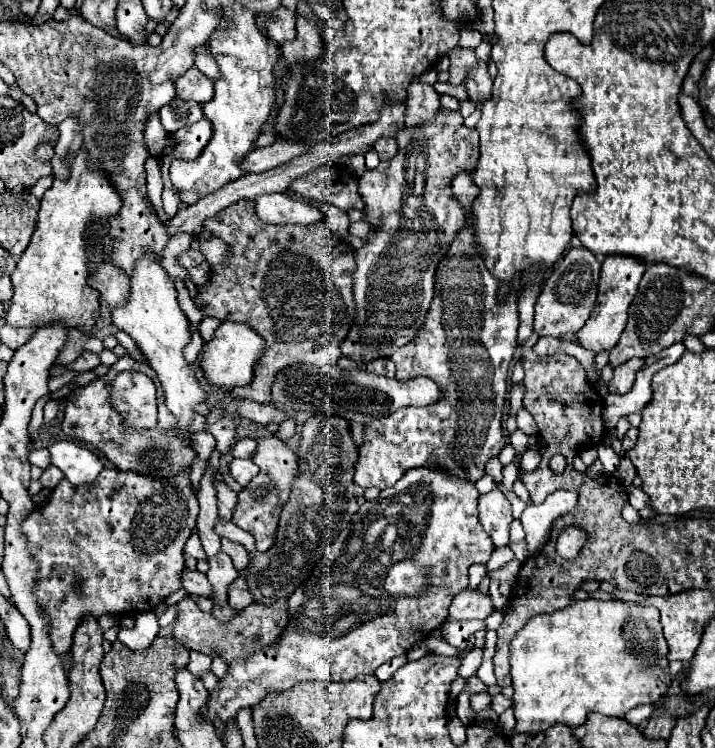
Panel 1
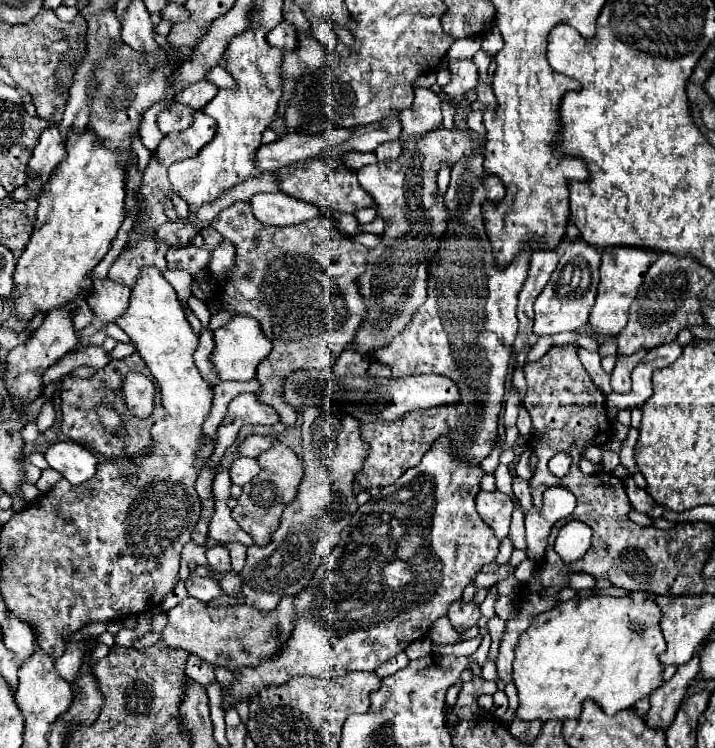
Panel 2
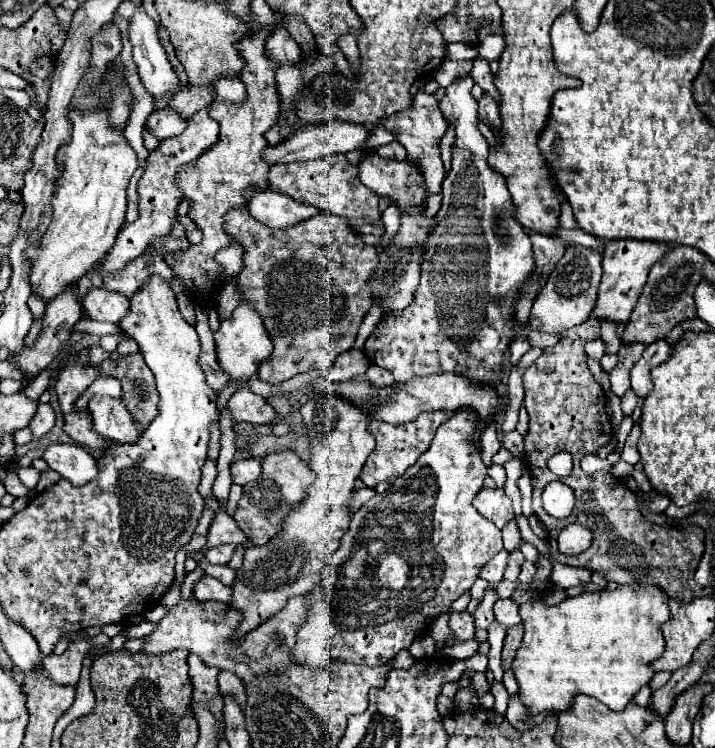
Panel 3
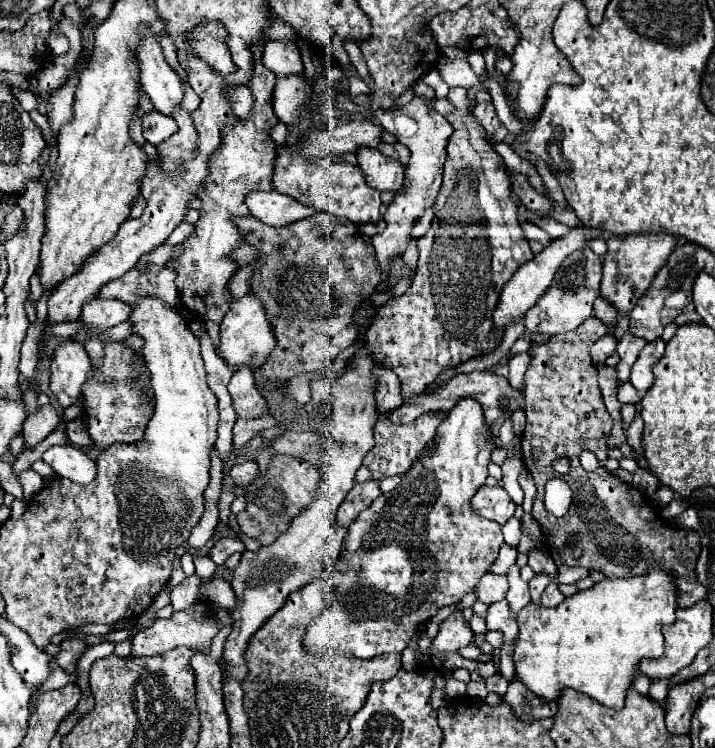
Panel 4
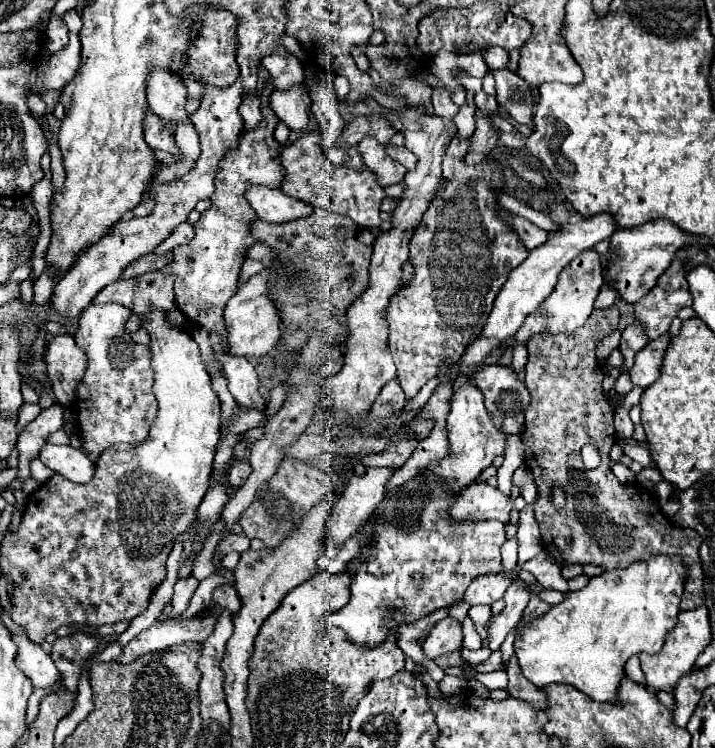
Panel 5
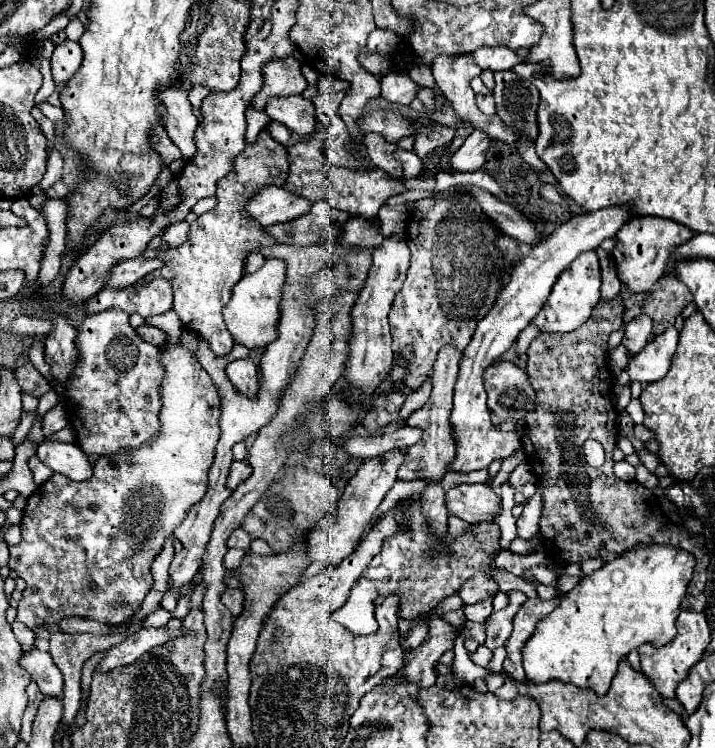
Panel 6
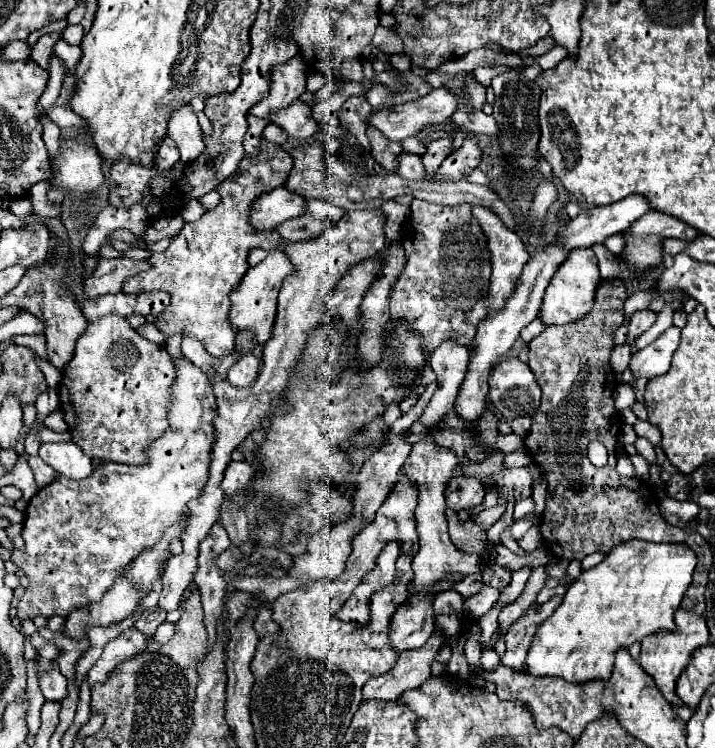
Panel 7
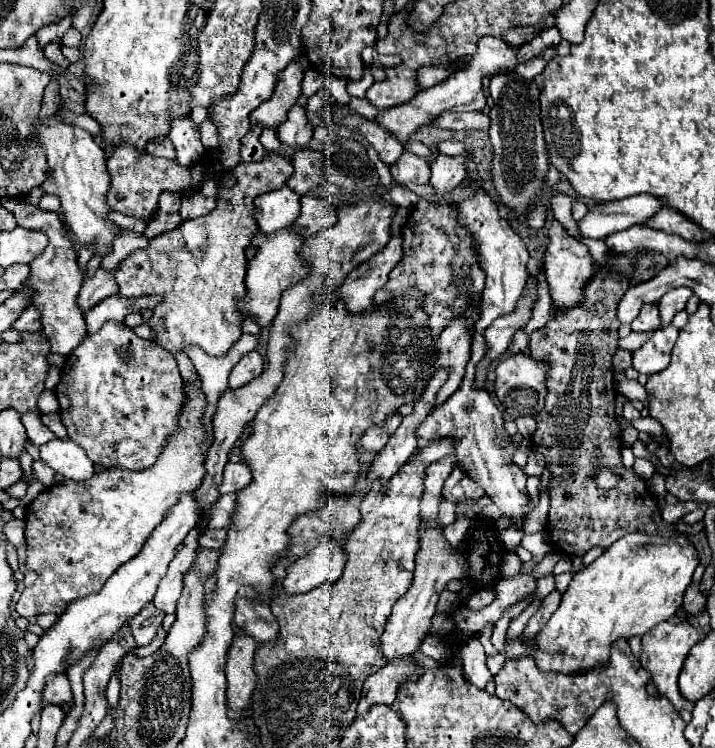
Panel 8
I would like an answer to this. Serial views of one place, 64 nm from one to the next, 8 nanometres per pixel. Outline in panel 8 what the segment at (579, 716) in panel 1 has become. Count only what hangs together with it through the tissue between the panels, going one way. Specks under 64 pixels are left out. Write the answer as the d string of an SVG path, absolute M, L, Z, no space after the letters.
M626 534L614 546L604 550L604 554L594 560L586 570L578 572L558 610L546 622L546 626L536 634L534 642L534 662L538 670L550 670L560 674L584 674L598 666L606 666L610 660L610 646L616 640L630 640L632 636L644 636L648 630L666 622L682 606L686 588L692 582L692 574L698 566L698 554L686 534L676 534L674 538L648 536L648 534Z

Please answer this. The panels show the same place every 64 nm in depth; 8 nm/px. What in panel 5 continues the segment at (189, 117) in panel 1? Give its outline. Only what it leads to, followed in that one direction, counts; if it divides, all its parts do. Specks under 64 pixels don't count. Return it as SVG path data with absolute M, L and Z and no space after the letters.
M150 112L150 114L146 114L142 126L144 126L144 140L150 148L178 154L178 148L176 148L174 138L172 138L172 130L174 130L172 122Z

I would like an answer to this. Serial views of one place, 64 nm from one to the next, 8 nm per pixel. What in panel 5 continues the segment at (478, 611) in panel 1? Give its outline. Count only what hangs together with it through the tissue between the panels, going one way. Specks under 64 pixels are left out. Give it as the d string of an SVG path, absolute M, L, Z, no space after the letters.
M444 618L440 620L432 634L426 638L426 642L422 644L424 652L428 658L436 658L442 656L446 652L452 650L460 650L462 648L462 640L464 640L464 632L462 632L462 624L454 618Z

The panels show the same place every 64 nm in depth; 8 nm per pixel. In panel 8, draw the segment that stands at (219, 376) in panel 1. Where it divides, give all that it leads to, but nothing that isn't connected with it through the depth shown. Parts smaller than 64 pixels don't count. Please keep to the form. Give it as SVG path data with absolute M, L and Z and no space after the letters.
M280 230L270 234L270 238L256 238L254 246L256 246L256 258L252 258L248 262L248 272L246 272L246 298L242 302L238 302L238 312L242 314L242 320L246 318L254 318L254 322L260 328L268 328L278 312L278 302L282 292L298 282L300 278L304 278L308 274L308 266L306 262L302 262L298 258L298 250L302 246L304 238L298 234L292 234L290 230Z

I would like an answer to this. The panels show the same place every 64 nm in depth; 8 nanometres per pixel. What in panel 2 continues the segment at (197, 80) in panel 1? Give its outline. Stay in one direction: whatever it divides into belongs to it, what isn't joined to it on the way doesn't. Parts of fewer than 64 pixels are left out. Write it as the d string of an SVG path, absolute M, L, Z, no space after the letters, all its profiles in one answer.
M198 80L198 82L182 88L174 96L174 100L182 102L182 104L190 104L190 106L202 110L216 96L216 92L218 92L218 88L210 80Z

